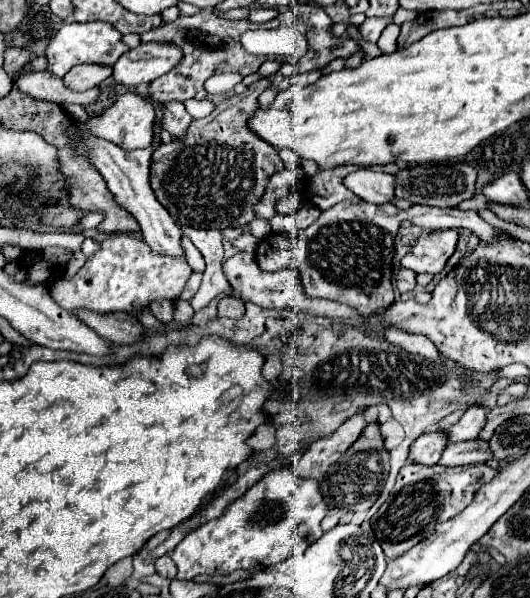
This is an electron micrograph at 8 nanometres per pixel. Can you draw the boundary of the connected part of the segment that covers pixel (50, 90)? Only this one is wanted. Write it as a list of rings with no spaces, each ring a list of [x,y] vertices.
[[[36,70],[18,74],[16,86],[22,92],[26,92],[34,98],[40,98],[40,100],[48,100],[48,102],[74,102],[74,104],[86,106],[98,98],[98,88],[92,88],[86,92],[72,92],[62,84],[62,80],[58,76],[42,74]]]

